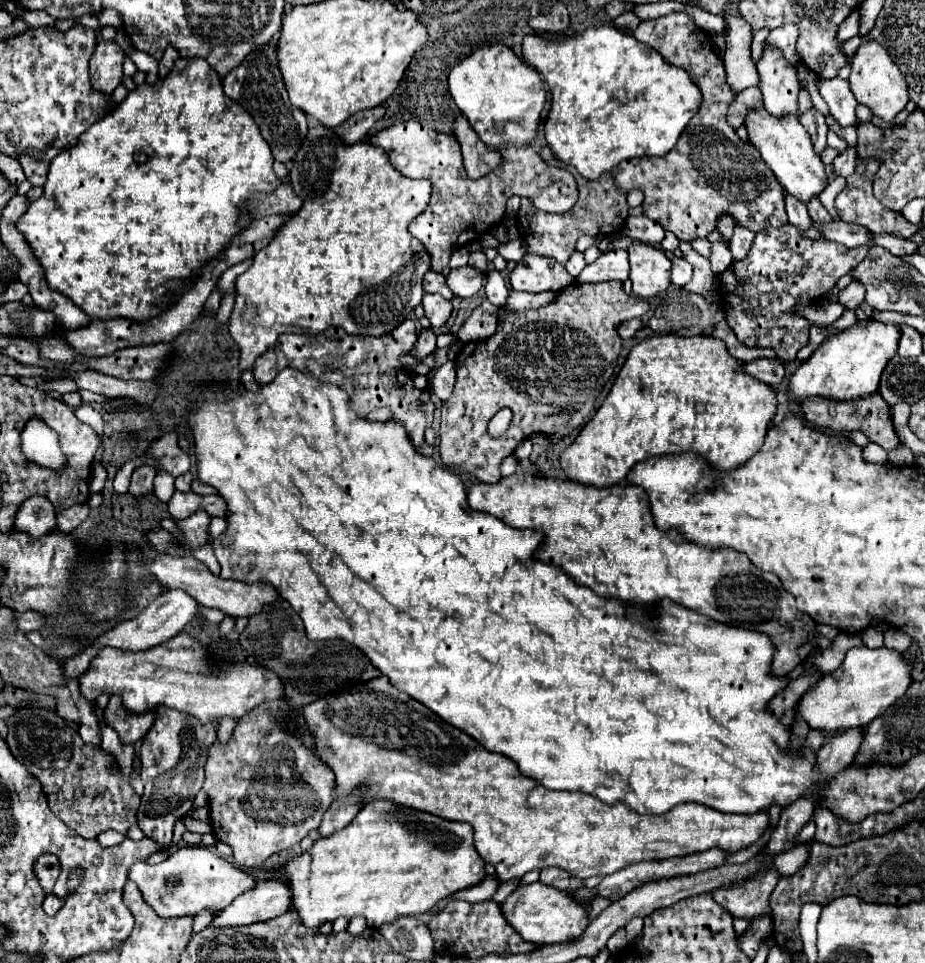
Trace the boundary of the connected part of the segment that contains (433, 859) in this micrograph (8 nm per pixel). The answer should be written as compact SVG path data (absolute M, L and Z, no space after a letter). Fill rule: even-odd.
M375 798L367 802L349 826L337 834L319 838L307 852L287 858L279 868L265 874L267 880L287 878L291 890L291 908L299 914L301 924L319 928L339 916L365 916L367 926L379 928L401 916L415 916L431 910L439 900L455 894L461 888L473 886L485 878L485 862L473 846L473 832L467 822L449 822L435 814L399 806L395 802Z

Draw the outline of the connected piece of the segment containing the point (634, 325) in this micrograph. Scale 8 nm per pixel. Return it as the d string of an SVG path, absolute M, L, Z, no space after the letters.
M633 318L633 320L629 320L629 322L623 322L619 328L617 328L617 332L619 332L619 336L621 336L621 340L629 340L629 338L633 338L635 336L635 332L637 330L641 330L641 318Z

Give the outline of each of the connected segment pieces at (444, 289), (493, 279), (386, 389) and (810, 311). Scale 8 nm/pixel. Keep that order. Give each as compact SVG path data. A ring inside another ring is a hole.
M429 272L425 274L423 278L423 286L425 286L425 292L437 292L441 296L445 296L447 300L453 300L453 292L449 290L447 282L445 282L445 276L443 274L437 274L437 272Z
M495 268L489 270L487 282L485 282L485 296L487 296L487 300L501 308L505 304L505 300L507 300L507 294L509 294L509 290L507 290L505 280L499 274L499 270L495 270Z
M405 320L401 322L401 326L397 326L397 330L383 336L351 336L341 328L329 330L323 336L325 336L323 344L317 340L317 336L307 336L307 334L281 336L275 346L267 348L267 352L257 358L253 366L257 384L271 382L271 378L275 378L275 374L279 374L285 368L297 368L301 372L315 376L321 382L331 382L347 390L349 406L361 416L371 412L373 408L381 408L381 406L389 408L393 412L393 420L401 422L409 432L409 440L413 442L413 446L421 448L425 444L423 434L433 422L433 404L425 390L413 388L413 382L405 374L405 368L397 360L399 354L407 354L413 346L413 340L417 340L415 322ZM291 350L293 350L293 358L285 354Z
M829 302L827 306L823 306L823 304L801 306L801 304L797 304L793 310L793 314L799 314L801 318L805 318L807 322L817 324L817 326L833 324L843 312L845 312L845 306L841 302Z

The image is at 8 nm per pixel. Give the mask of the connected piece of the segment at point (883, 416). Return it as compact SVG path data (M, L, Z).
M879 392L869 394L865 398L857 398L857 400L831 400L831 398L805 398L801 402L801 410L805 414L805 418L815 424L821 430L863 430L871 442L883 446L885 450L897 448L899 446L899 438L893 430L893 422L891 422L891 412L889 412L889 404L881 398Z

